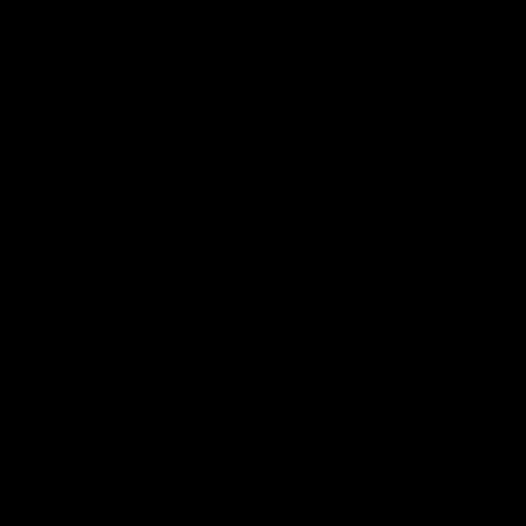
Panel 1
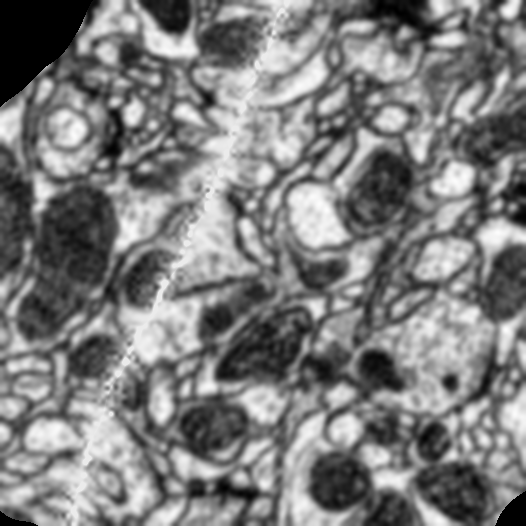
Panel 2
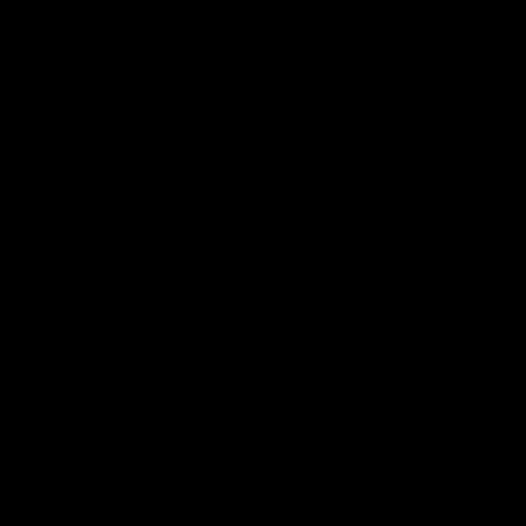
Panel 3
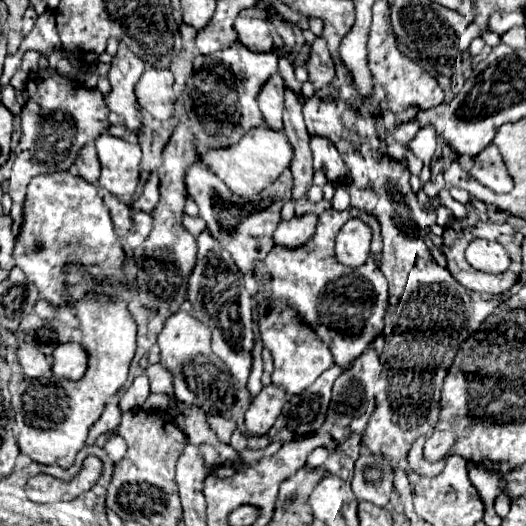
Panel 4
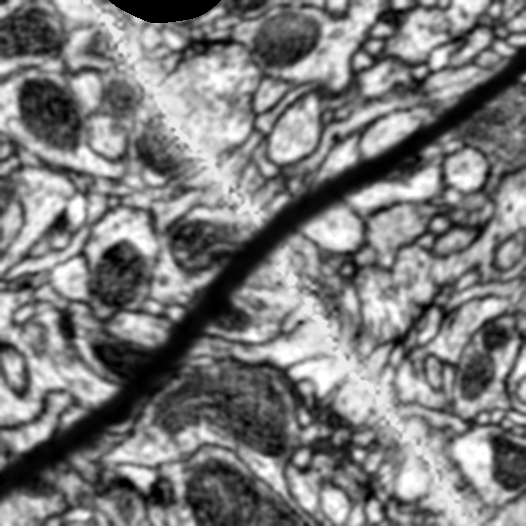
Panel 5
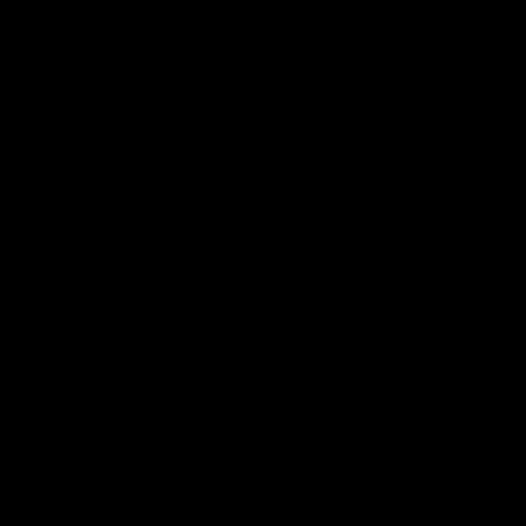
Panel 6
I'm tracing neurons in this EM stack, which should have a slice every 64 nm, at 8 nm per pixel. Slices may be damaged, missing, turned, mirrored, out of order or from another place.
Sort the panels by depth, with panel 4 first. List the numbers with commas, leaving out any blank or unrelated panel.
4, 2, 5

